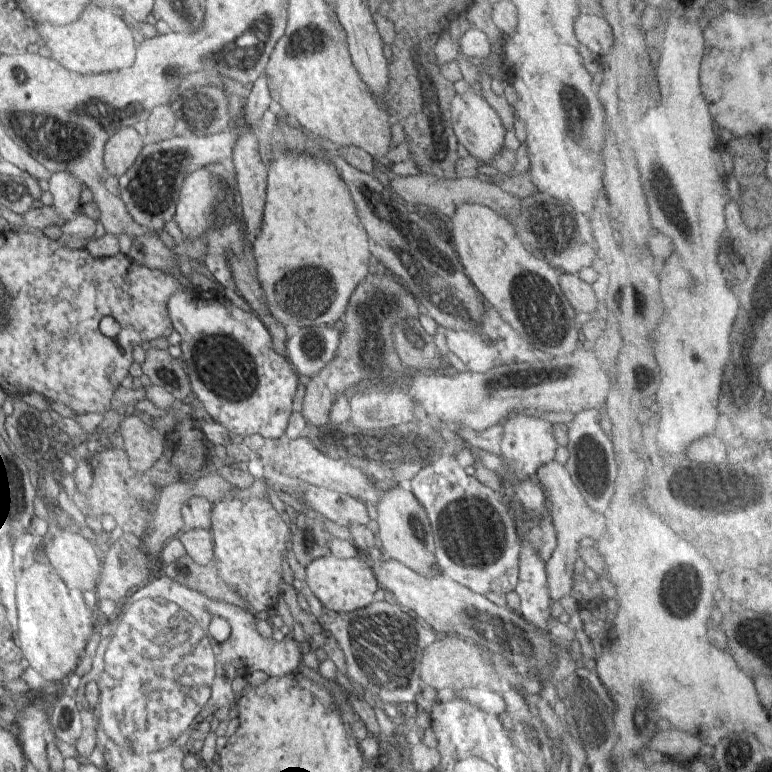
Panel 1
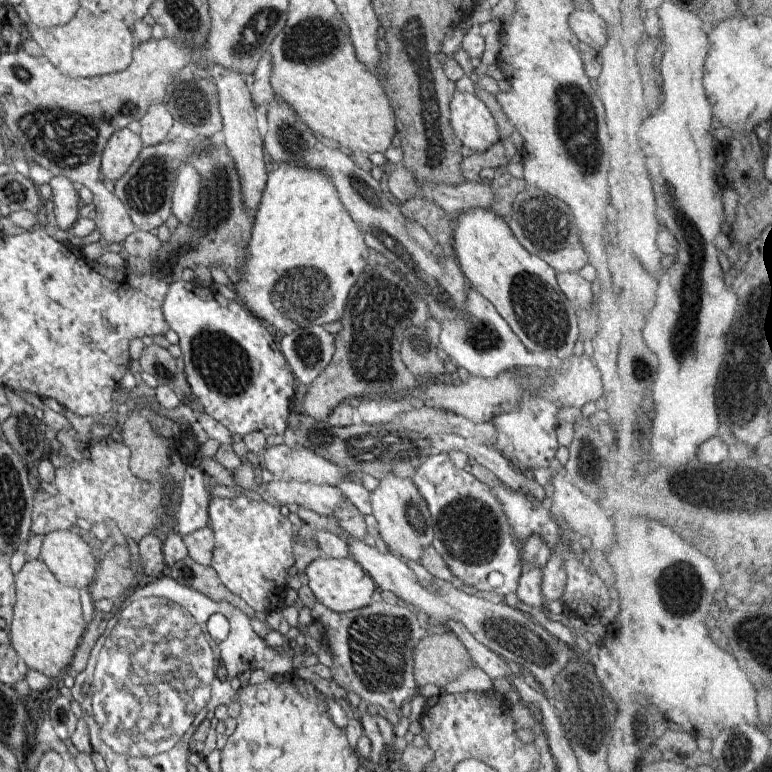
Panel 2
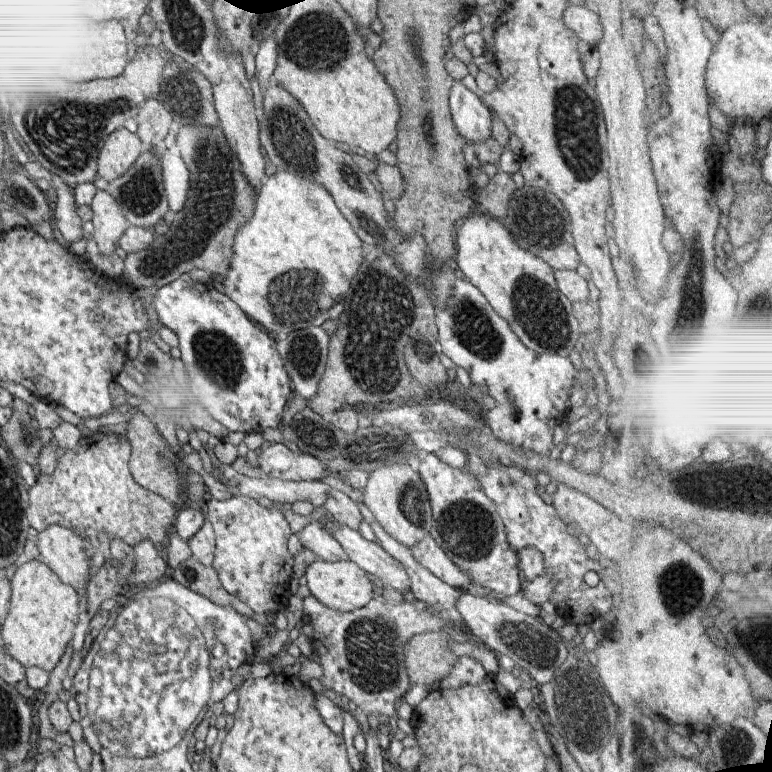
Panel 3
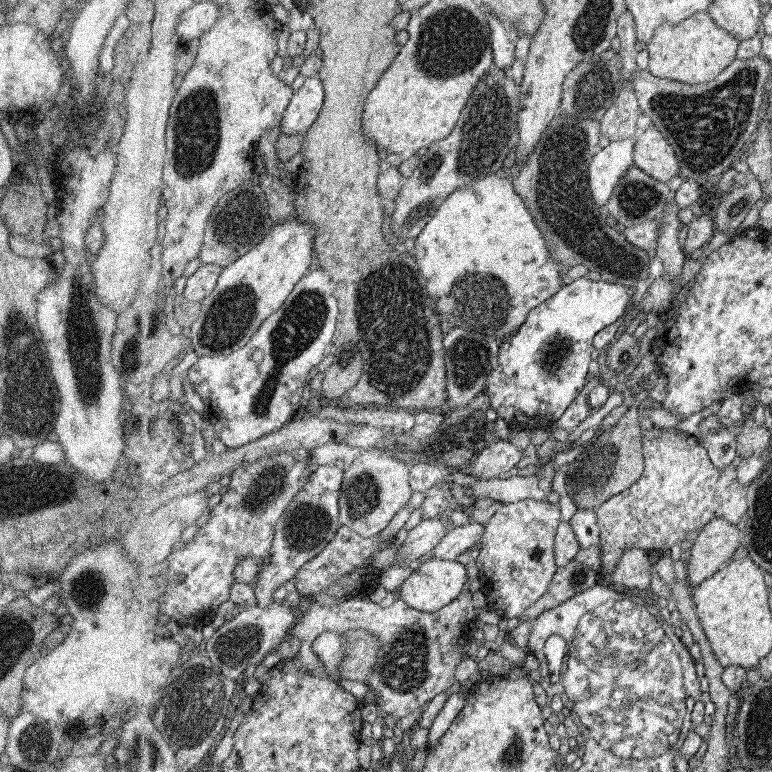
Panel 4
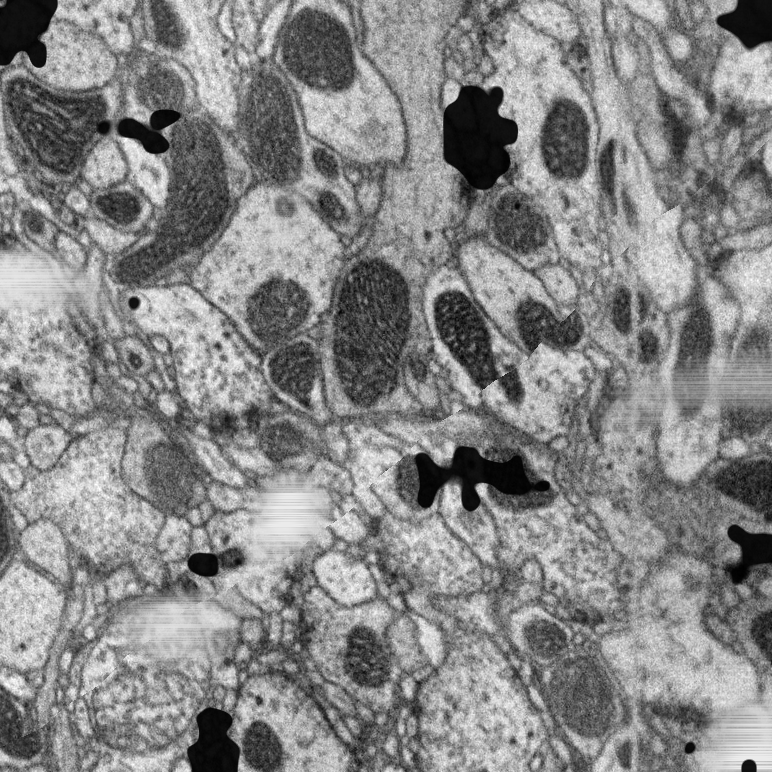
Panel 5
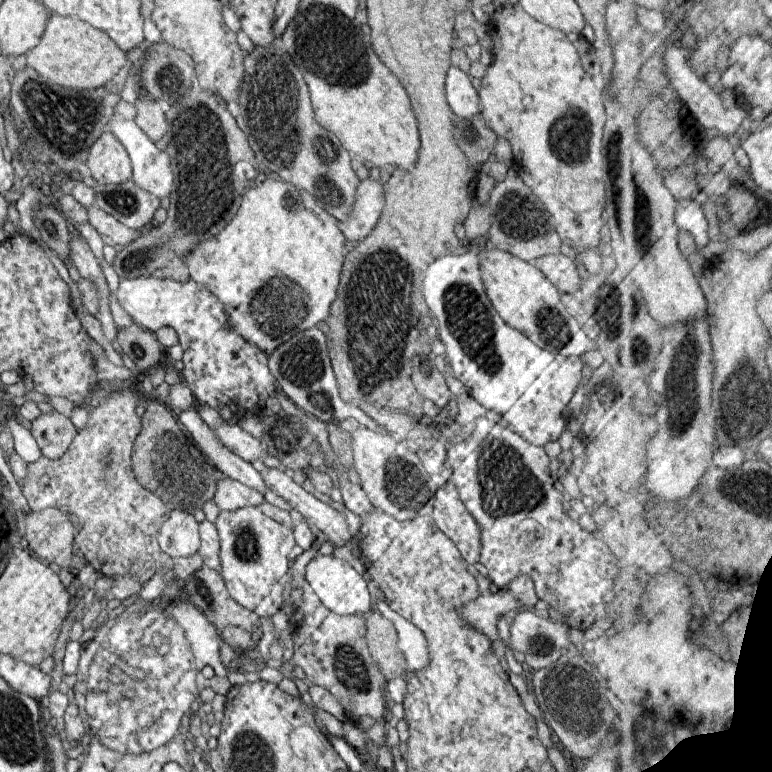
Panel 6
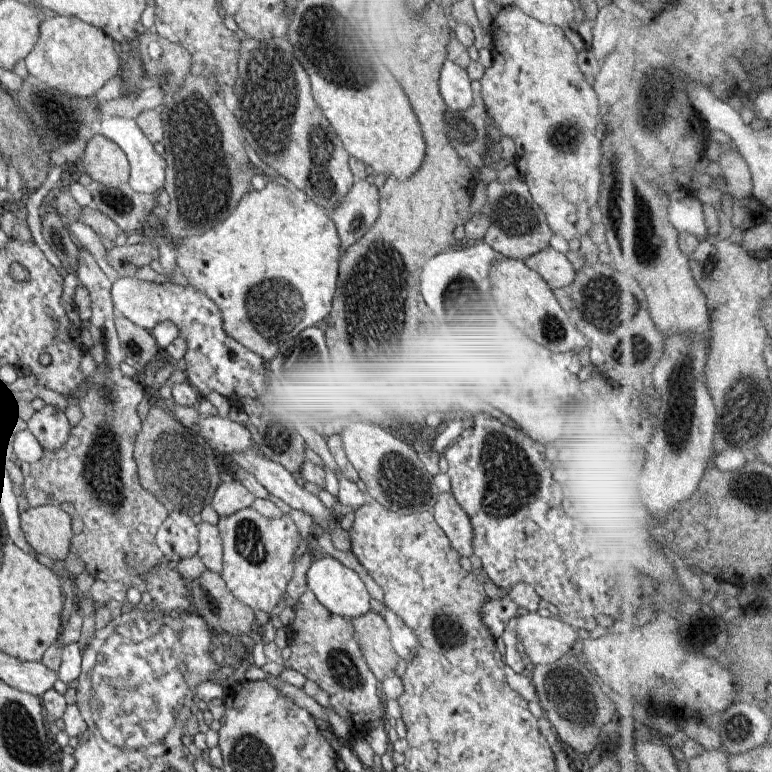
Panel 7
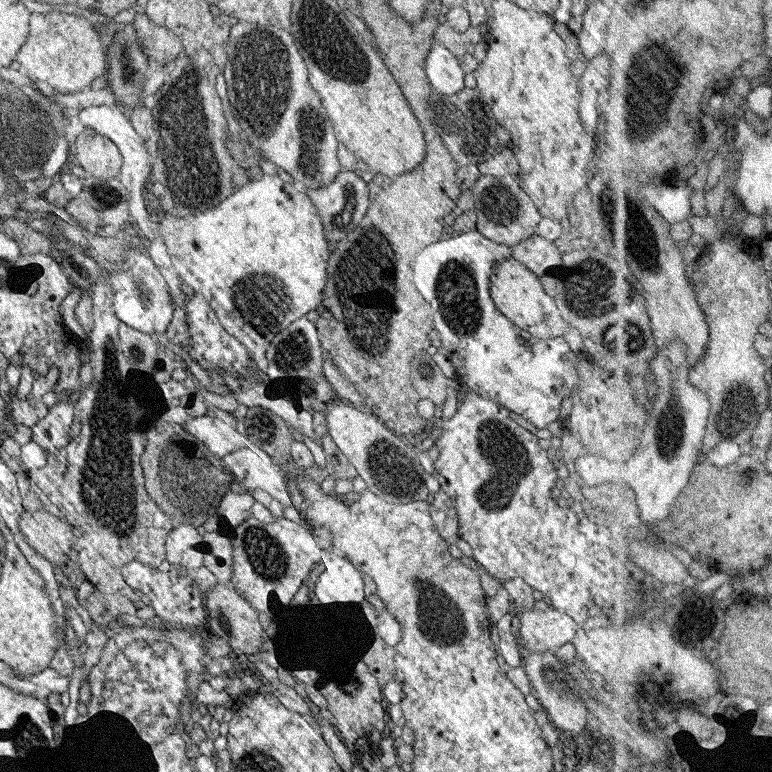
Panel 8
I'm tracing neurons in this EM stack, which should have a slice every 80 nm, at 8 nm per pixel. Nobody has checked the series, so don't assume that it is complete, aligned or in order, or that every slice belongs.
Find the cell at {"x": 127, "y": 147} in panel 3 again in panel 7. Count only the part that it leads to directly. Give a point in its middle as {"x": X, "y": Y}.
{"x": 107, "y": 165}

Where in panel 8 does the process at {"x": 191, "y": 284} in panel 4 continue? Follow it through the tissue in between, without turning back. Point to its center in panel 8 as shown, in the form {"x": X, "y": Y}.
{"x": 540, "y": 257}

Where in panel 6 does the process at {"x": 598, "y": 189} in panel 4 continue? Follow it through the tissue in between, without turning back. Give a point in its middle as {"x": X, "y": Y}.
{"x": 153, "y": 170}

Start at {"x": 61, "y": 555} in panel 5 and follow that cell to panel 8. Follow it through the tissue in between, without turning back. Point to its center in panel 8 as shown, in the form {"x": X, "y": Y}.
{"x": 51, "y": 535}

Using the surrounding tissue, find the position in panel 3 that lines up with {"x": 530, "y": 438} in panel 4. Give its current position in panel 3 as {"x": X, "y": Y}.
{"x": 241, "y": 438}

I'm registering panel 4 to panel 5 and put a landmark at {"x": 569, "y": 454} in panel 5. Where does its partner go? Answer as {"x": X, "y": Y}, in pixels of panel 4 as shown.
{"x": 210, "y": 460}

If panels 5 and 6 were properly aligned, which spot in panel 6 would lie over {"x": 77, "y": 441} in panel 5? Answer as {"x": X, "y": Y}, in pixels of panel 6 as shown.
{"x": 85, "y": 435}

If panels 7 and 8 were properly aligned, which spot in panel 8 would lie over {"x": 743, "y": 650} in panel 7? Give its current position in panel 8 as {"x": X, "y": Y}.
{"x": 736, "y": 642}

